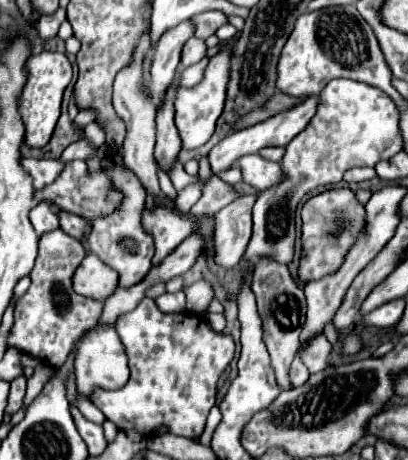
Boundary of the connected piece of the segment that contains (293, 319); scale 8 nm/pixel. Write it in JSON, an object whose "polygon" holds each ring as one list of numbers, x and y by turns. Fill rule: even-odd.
{"polygon":[[260,259,254,269,252,291,256,293,258,313,264,321,264,343,272,357,278,385,282,389,292,389,288,381,288,365,292,363,292,357,298,349,298,335,300,335,300,327,304,325,304,315,306,315,306,299,304,299,302,285,290,277,286,265,276,263,274,259]]}

